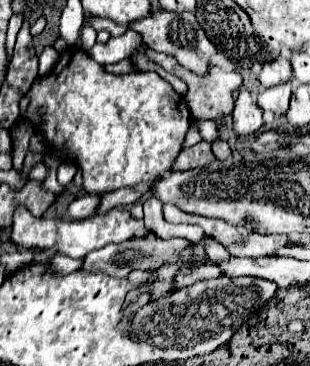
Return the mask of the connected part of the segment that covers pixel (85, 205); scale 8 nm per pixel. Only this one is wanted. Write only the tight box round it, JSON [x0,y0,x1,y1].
[65,195,99,219]

